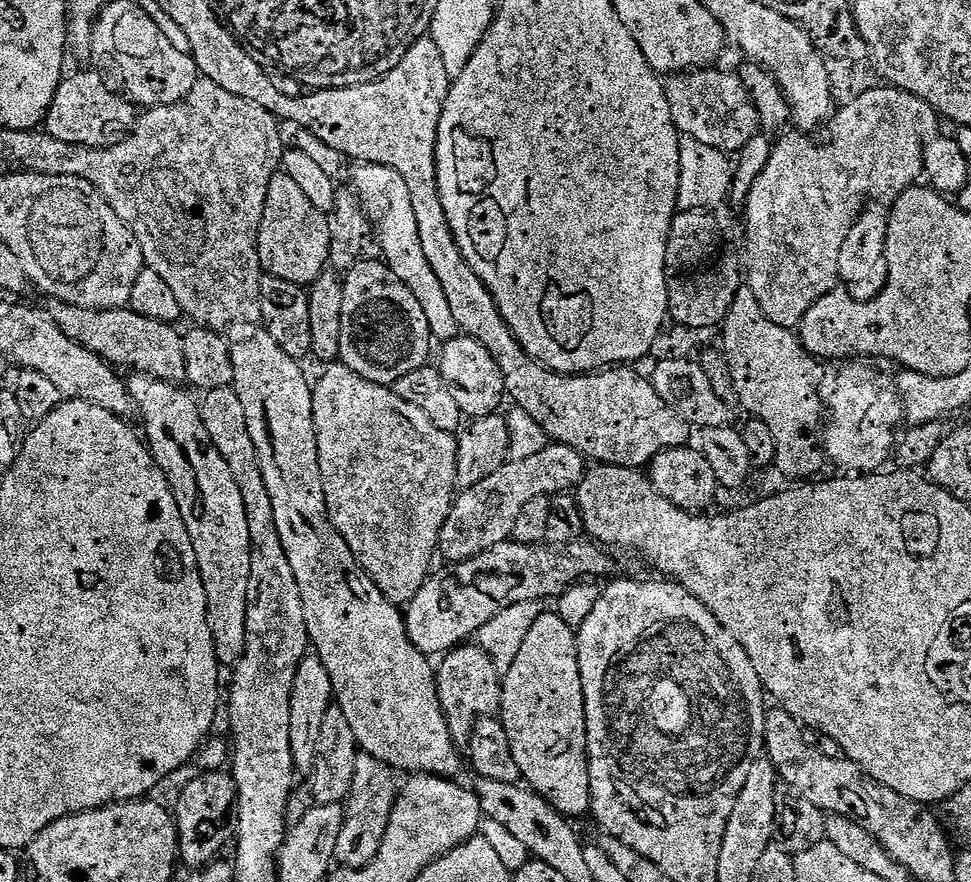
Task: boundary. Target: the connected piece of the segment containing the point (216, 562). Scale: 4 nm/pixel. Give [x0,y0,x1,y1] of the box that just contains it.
[126,372,254,658]

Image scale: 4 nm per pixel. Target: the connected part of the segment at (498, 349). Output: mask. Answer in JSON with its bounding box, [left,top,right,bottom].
[418,209,670,462]

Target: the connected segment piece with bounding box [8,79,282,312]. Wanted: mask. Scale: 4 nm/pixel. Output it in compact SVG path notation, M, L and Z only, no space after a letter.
M206 79L197 82L192 93L178 103L152 106L145 112L137 124L135 121L126 143L112 148L112 152L84 152L83 144L59 140L47 130L9 131L8 148L20 163L17 165L25 169L89 180L114 206L118 218L126 221L140 244L143 263L170 286L182 312L188 308L188 288L196 292L204 284L252 284L256 280L256 262L260 259L256 239L268 183L278 168L281 125L258 102L250 102L250 98L242 98Z

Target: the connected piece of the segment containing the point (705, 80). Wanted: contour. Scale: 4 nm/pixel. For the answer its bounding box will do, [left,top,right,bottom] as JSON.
[663,70,761,149]

